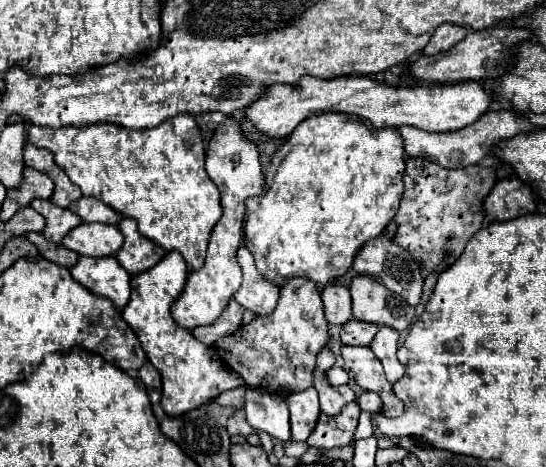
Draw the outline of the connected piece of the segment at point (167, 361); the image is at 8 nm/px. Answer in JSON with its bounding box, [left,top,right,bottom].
[123,251,247,415]

